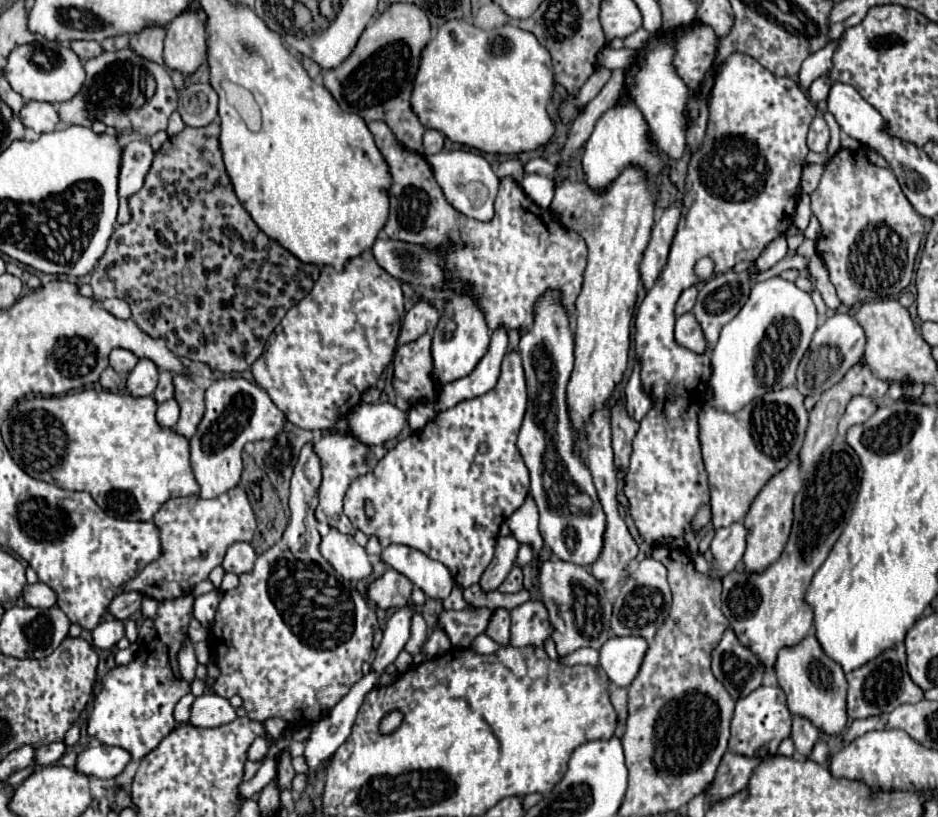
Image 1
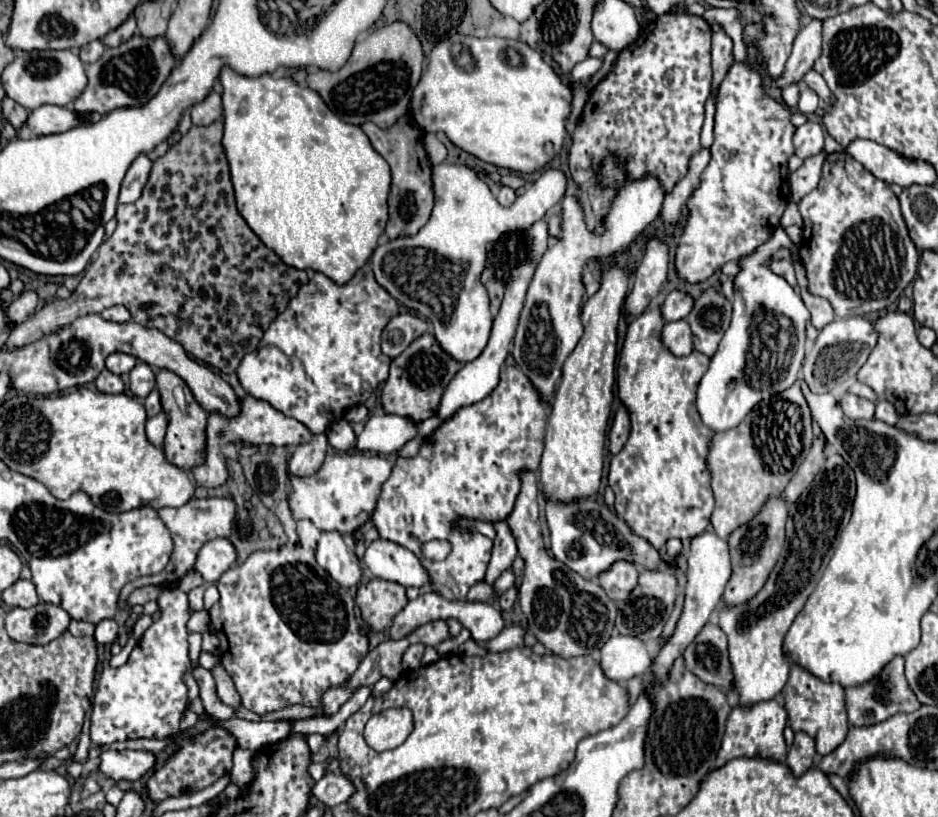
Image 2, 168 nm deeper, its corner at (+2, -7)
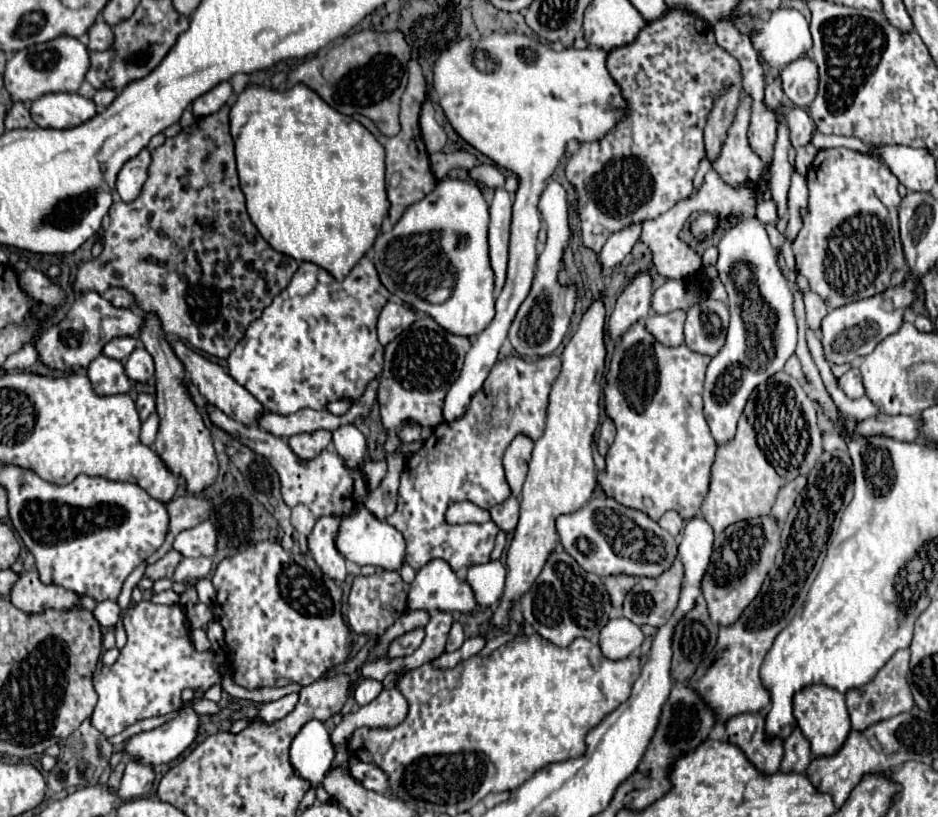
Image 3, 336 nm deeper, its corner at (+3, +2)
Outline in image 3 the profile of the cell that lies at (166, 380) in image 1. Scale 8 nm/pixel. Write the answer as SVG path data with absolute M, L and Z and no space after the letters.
M140 393L138 399L136 399L136 409L138 409L138 413L140 413L140 421L146 421L148 415L156 411L154 397L148 395L148 393Z

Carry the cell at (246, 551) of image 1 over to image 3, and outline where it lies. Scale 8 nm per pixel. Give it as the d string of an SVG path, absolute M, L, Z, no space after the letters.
M202 521L194 529L178 533L174 539L174 549L184 557L212 557L216 553L216 529L210 521Z

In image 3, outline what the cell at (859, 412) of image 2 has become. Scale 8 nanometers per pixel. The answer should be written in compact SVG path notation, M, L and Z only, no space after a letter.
M852 367L850 371L846 371L846 373L838 379L838 383L840 383L840 389L842 389L848 397L852 397L852 399L858 399L858 397L864 395L864 385L862 385L862 377L860 377L858 367Z

